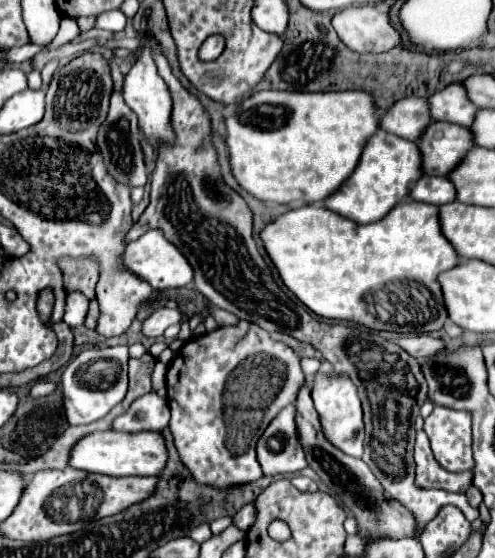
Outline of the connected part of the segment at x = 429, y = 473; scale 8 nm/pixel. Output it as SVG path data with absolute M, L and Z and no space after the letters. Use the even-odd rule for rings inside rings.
M424 432L416 434L414 446L416 480L418 488L439 488L448 492L464 492L472 484L473 472L452 473L440 468L434 460L428 436Z

